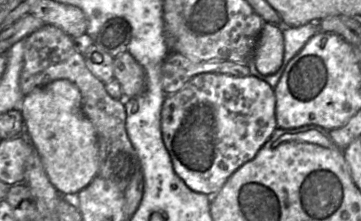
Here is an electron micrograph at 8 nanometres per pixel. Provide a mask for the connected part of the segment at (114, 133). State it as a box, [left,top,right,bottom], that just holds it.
[20,25,141,192]

